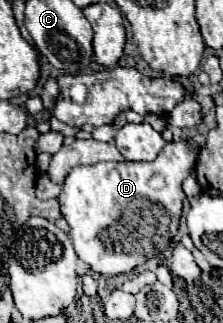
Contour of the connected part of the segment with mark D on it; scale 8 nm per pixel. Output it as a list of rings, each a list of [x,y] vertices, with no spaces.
[[[193,133],[189,139],[167,143],[155,161],[119,161],[119,163],[95,163],[77,165],[65,177],[63,189],[59,193],[61,215],[67,219],[71,231],[71,241],[81,261],[85,261],[93,271],[101,275],[121,275],[137,265],[145,263],[149,257],[165,251],[177,233],[181,207],[183,207],[183,187],[181,183],[191,177],[197,155],[203,149],[207,137],[203,133]]]

